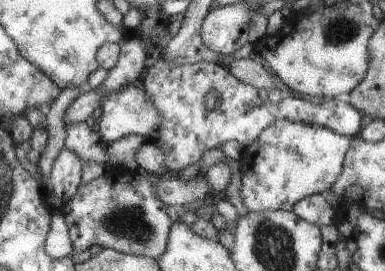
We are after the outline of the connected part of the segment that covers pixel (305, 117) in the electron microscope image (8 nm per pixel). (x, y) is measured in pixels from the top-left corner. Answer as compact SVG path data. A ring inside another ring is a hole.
M158 58L147 69L141 83L161 119L156 128L154 143L162 150L167 171L179 171L187 165L198 163L204 151L219 148L228 140L234 139L245 148L275 119L286 118L319 125L350 137L356 136L362 127L364 113L348 101L324 99L314 104L302 97L291 97L285 93L279 102L271 104L258 98L255 87L238 81L224 66L217 63L175 64ZM211 89L216 91L220 103L208 110L204 104L204 95Z

